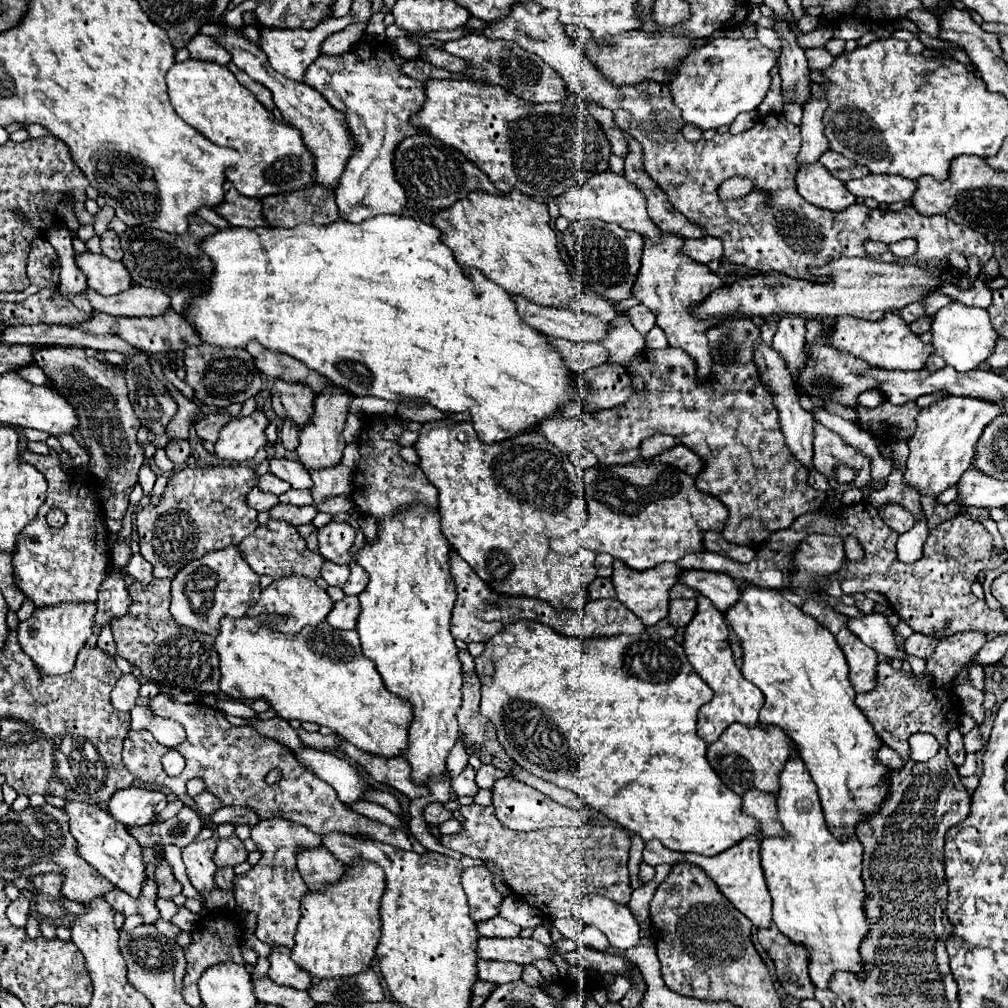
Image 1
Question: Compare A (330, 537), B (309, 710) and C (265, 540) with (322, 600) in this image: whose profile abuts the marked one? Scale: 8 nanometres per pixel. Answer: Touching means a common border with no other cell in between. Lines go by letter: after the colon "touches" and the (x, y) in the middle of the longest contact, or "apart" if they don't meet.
A: apart
B: touches (300, 630)
C: touches (295, 574)

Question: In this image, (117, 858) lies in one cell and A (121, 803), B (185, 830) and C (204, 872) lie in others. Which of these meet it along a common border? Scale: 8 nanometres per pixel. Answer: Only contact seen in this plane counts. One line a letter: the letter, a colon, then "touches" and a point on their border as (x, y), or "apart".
A: touches (113, 817)
B: touches (133, 836)
C: apart

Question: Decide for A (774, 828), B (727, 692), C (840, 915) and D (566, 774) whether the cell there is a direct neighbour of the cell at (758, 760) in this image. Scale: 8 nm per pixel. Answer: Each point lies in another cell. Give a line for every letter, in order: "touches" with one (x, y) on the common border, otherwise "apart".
A: touches (759, 790)
B: touches (729, 725)
C: touches (781, 769)
D: touches (718, 775)

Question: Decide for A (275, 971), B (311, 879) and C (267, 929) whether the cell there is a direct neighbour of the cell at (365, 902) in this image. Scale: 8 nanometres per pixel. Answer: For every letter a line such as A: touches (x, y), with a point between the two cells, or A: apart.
A: touches (296, 963)
B: touches (328, 884)
C: touches (299, 919)

